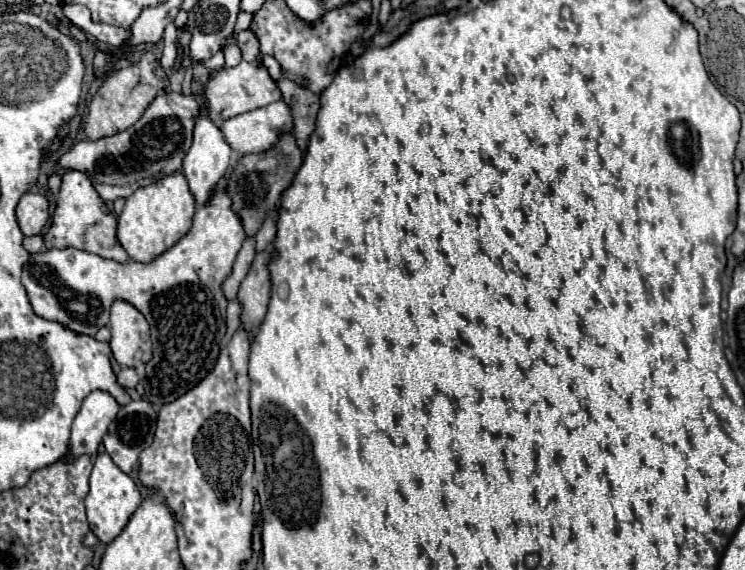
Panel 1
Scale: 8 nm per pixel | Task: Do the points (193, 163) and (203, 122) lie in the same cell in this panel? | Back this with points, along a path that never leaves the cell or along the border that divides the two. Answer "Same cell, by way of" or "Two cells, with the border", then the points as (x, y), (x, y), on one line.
Same cell, by way of (207, 145)

